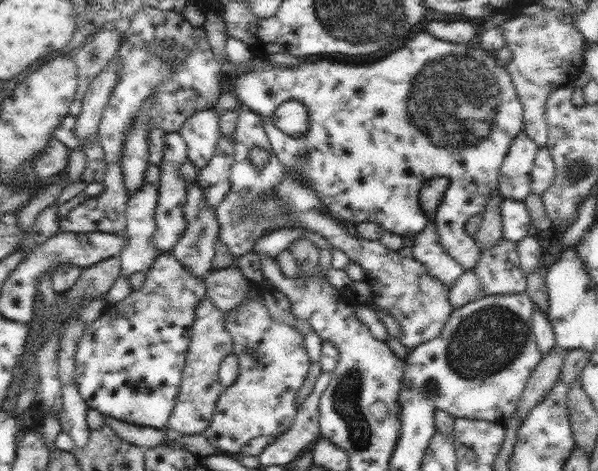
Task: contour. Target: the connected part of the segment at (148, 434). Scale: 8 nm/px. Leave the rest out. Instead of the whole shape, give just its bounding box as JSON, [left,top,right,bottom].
[104,415,168,450]

